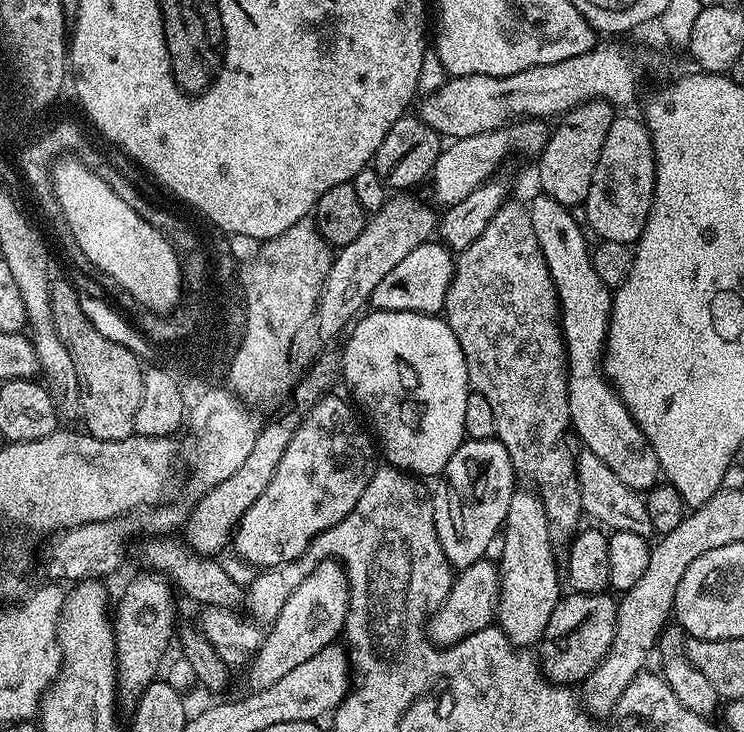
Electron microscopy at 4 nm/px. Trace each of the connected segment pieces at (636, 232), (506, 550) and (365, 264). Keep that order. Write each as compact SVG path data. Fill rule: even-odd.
M617 115L606 133L606 146L598 158L590 194L584 199L583 219L587 227L600 235L601 241L622 242L632 246L639 240L648 221L656 189L656 159L652 156L652 139L643 119Z
M517 487L510 498L510 510L506 510L502 535L504 541L498 553L500 595L496 598L494 620L510 643L536 646L544 637L550 614L554 614L562 599L562 572L556 569L556 548L548 529L546 506L542 506L540 497L531 487Z
M393 195L384 209L364 225L362 234L333 255L330 274L326 274L314 317L314 328L316 324L316 332L322 339L332 340L340 331L343 333L365 311L374 286L378 286L378 282L382 282L382 278L386 278L386 274L390 274L390 270L394 270L410 250L429 243L431 236L428 235L437 231L437 213L408 196L411 195Z

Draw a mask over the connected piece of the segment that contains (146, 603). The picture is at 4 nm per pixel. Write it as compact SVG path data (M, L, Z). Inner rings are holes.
M141 571L141 576L136 576L124 588L124 593L120 596L120 601L114 604L114 619L112 621L112 637L116 643L116 695L118 704L127 710L135 709L136 704L142 698L146 686L150 686L152 681L157 679L156 672L165 663L164 651L168 648L168 643L173 643L174 629L176 624L176 604L172 601L174 588L165 577L151 571Z

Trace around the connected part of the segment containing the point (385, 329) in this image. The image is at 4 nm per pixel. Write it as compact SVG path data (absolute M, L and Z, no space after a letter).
M372 310L367 314L361 315L359 319L351 325L347 336L348 341L345 342L344 348L342 347L342 355L340 358L342 380L343 383L348 383L348 388L352 391L353 397L351 396L351 399L354 401L355 407L363 413L366 420L366 415L368 415L369 421L367 420L367 423L370 425L375 439L382 449L383 459L385 456L385 458L388 459L385 461L387 461L391 467L400 468L402 471L417 478L425 478L424 476L432 476L432 478L439 477L446 466L446 462L450 462L454 450L458 450L458 446L464 443L466 439L464 434L464 427L466 426L466 398L470 391L470 385L468 383L468 371L466 370L466 358L462 354L462 346L458 346L458 338L454 338L454 330L450 330L447 320L436 314Z

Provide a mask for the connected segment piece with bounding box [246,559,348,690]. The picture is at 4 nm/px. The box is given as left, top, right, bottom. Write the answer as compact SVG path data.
M323 560L286 598L282 610L278 610L278 618L263 633L260 649L247 665L248 688L255 690L272 686L282 674L288 674L294 666L312 658L318 650L328 644L337 643L344 631L344 618L348 613L348 577L345 569L337 561Z

